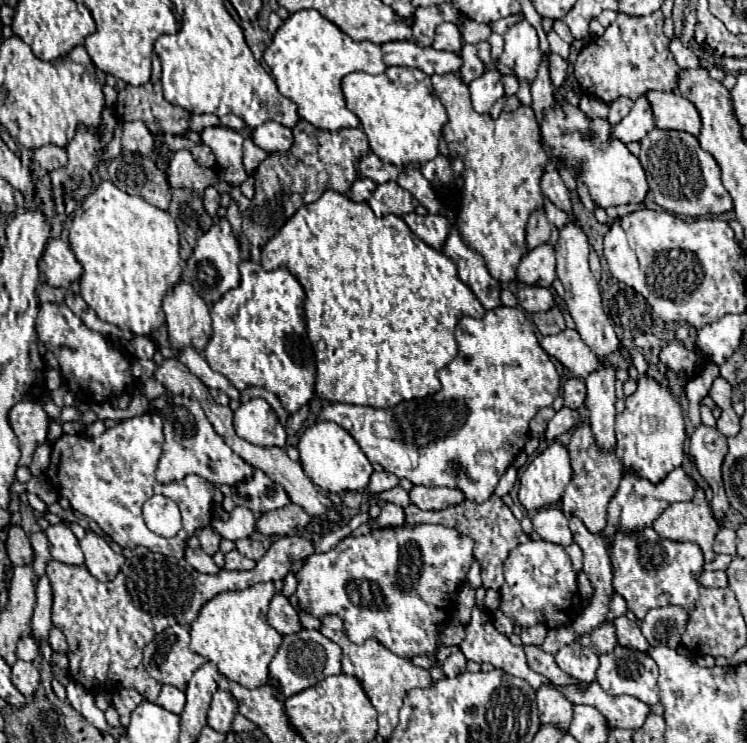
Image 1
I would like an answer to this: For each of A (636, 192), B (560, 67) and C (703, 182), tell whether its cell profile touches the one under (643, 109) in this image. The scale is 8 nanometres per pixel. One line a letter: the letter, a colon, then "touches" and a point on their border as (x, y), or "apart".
A: touches (614, 140)
B: apart
C: touches (646, 134)

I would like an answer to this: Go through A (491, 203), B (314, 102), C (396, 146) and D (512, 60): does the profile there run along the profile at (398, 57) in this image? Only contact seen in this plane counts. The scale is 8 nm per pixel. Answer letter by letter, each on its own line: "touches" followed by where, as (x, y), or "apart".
A: touches (444, 73)
B: touches (382, 56)
C: touches (410, 67)
D: apart

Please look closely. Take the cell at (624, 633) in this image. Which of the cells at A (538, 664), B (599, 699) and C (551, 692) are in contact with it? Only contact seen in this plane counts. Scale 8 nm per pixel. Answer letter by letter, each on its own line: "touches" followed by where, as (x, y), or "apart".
A: apart
B: apart
C: apart

